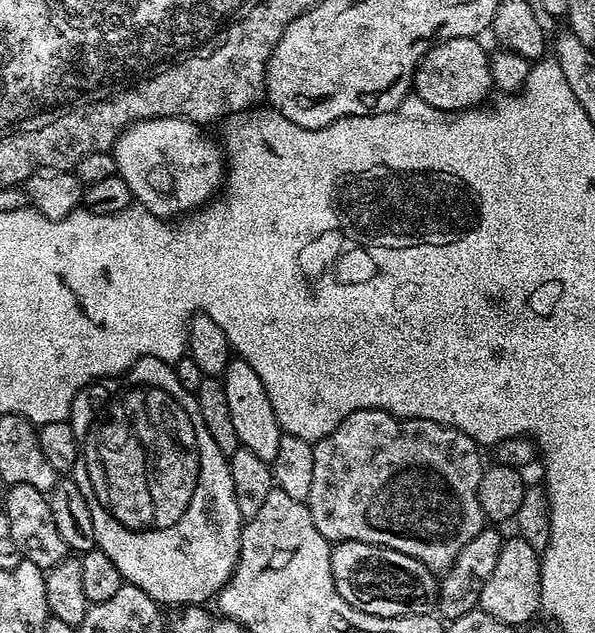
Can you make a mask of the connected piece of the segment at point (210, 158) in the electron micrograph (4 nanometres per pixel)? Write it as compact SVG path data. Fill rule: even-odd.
M144 119L126 127L113 142L111 152L117 162L116 174L127 181L134 200L140 206L162 217L181 217L204 207L214 198L215 192L222 186L227 163L223 158L222 148L218 144L216 147L201 131L204 130L189 119Z

